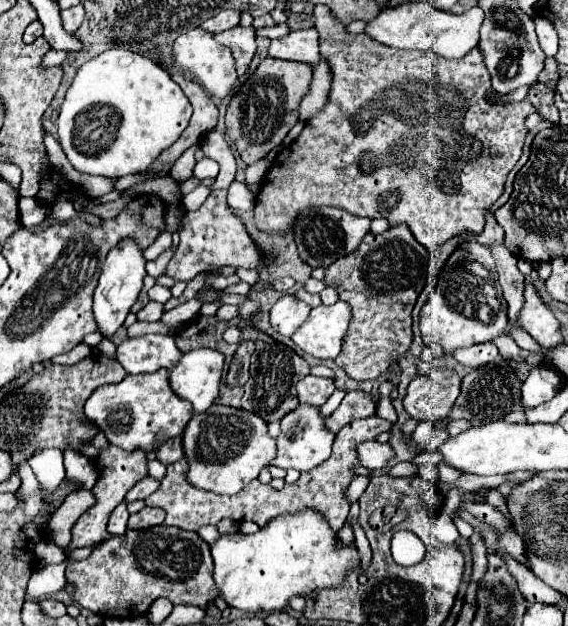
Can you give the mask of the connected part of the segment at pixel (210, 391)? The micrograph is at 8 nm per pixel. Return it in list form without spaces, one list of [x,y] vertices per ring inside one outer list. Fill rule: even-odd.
[[[210,348],[190,350],[170,370],[170,388],[194,406],[194,414],[202,414],[218,398],[222,366],[224,356],[220,352]]]

